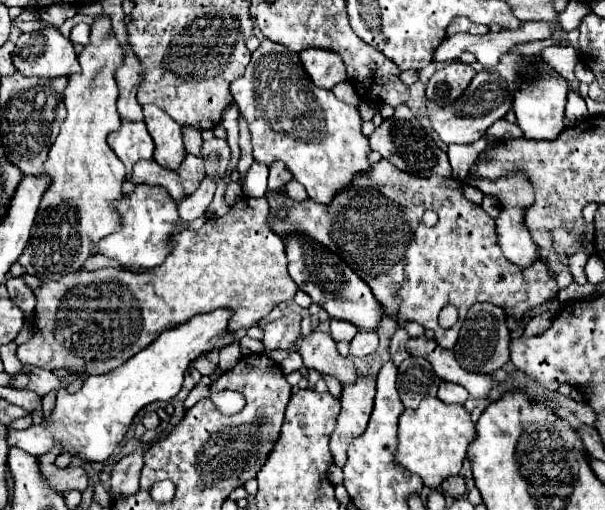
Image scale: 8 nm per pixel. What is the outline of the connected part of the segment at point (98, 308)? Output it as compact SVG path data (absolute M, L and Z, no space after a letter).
M242 197L237 204L231 206L231 210L221 216L221 218L209 218L205 222L203 228L191 232L191 230L183 230L183 234L177 234L173 236L173 246L171 246L171 252L169 256L165 258L165 262L149 272L143 272L143 274L133 274L133 272L127 272L127 270L119 270L119 268L101 268L101 270L95 270L95 272L71 272L67 276L63 276L61 280L47 280L47 282L41 282L39 288L33 290L35 294L35 300L37 300L37 306L35 306L35 328L33 328L33 340L27 342L27 344L21 344L17 348L17 358L23 362L23 364L31 364L31 366L39 366L39 368L45 368L45 370L55 370L55 368L65 368L73 374L89 374L89 360L91 360L91 374L105 374L109 370L115 370L117 366L121 366L123 362L127 362L133 354L137 354L139 350L147 348L161 332L165 330L171 330L183 322L187 322L189 318L197 316L197 314L209 314L213 310L219 310L219 308L227 308L231 312L231 318L229 318L229 332L237 332L241 328L251 328L255 326L261 318L265 318L277 304L285 302L285 300L291 300L297 292L297 286L295 282L291 282L291 276L287 274L287 254L285 254L285 244L279 236L275 236L269 226L267 226L267 216L269 216L269 204L265 197L262 198L245 198Z

